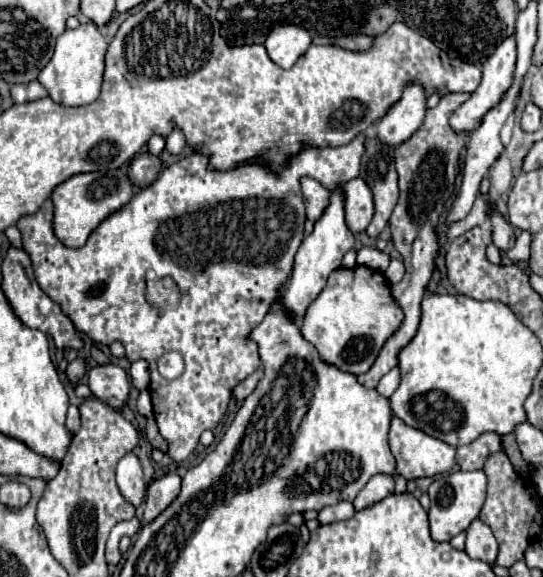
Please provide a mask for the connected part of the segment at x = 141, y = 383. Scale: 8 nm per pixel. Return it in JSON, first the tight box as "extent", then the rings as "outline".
{"extent":[130,359,150,391],"outline":[[[138,359],[132,363],[130,367],[130,377],[132,377],[132,383],[138,391],[144,391],[150,387],[150,367],[148,367],[148,361],[146,359]]]}

